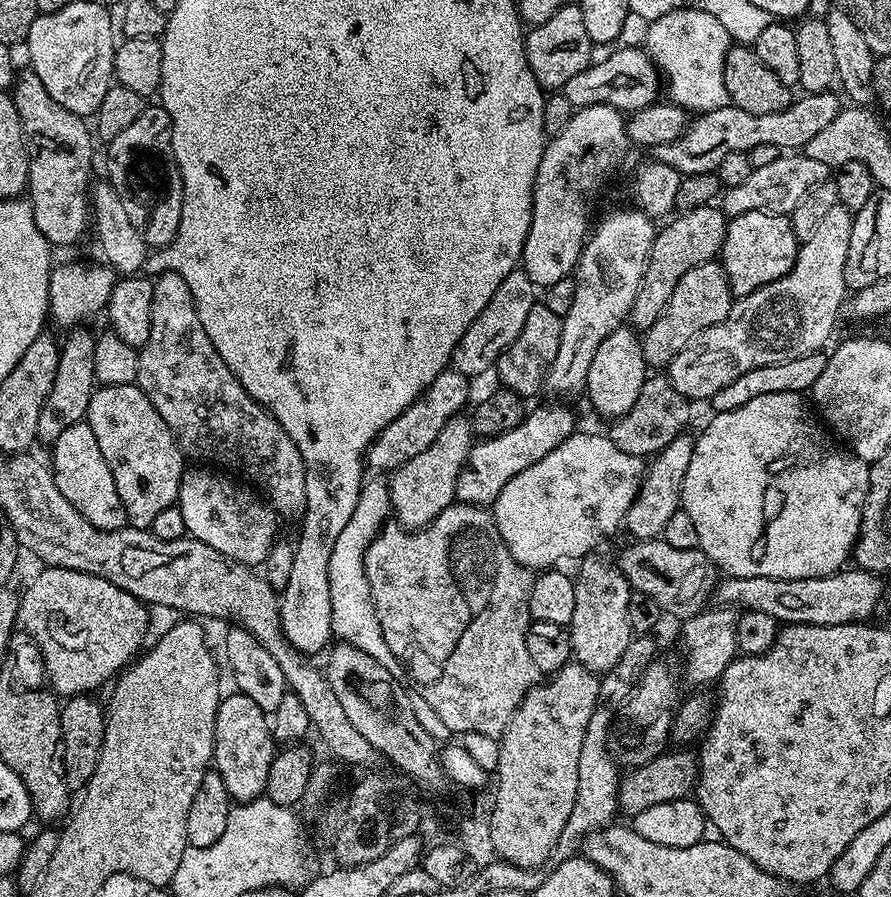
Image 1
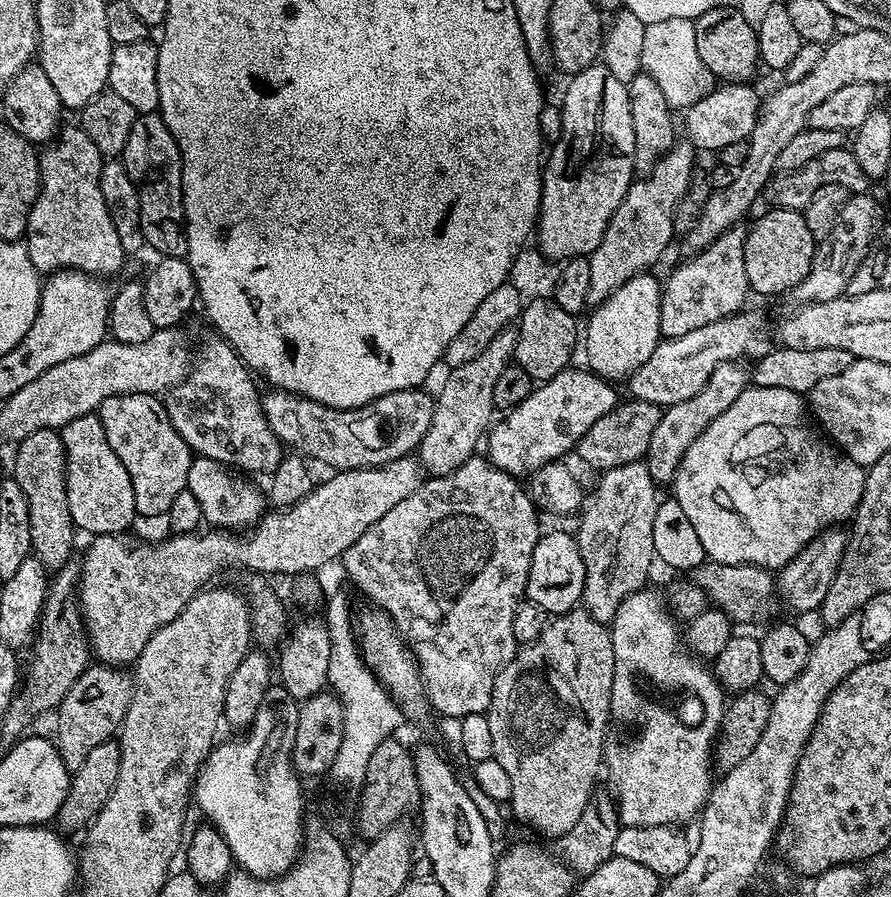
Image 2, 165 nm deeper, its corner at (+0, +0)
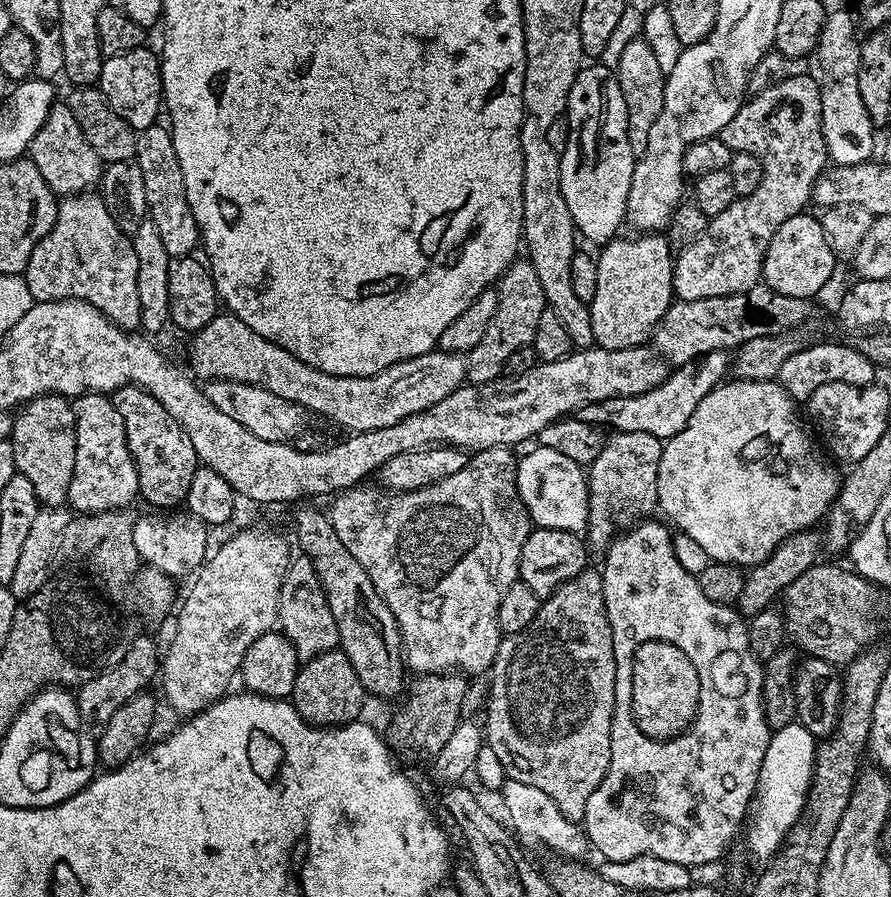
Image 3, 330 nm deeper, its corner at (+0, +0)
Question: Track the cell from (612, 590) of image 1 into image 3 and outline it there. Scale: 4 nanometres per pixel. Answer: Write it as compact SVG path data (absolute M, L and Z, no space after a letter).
M613 431L604 441L604 448L587 469L588 527L586 540L593 549L607 549L617 531L612 519L619 512L629 512L644 518L657 511L658 462L662 458L663 443L654 434Z

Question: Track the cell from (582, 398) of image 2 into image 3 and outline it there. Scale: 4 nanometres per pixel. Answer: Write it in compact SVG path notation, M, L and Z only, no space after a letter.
M711 352L669 371L667 378L658 386L654 386L654 390L646 390L644 394L637 396L606 398L602 402L587 404L585 408L579 409L578 416L587 424L603 426L617 432L654 434L654 438L663 442L683 430L686 422L690 422L690 414L698 410L698 402L702 402L702 398L706 398L706 394L710 394L710 390L714 390L729 372L729 353Z

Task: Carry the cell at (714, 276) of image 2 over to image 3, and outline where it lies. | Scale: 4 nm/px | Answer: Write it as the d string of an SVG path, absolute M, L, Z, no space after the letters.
M805 74L798 78L786 78L786 82L778 82L774 86L770 86L766 90L755 93L751 98L745 99L741 104L738 114L734 114L734 118L730 118L730 122L726 122L726 126L718 135L722 142L726 142L726 146L730 146L733 152L745 152L754 158L758 158L758 162L762 166L764 176L760 179L758 189L759 199L764 200L780 200L780 204L752 204L756 202L737 202L731 204L727 210L722 210L722 214L711 217L709 219L706 230L694 242L690 242L690 246L686 246L686 250L679 253L675 257L674 267L672 270L672 290L676 300L697 300L698 298L722 298L730 294L742 294L746 290L757 287L761 283L764 274L764 255L770 246L770 238L774 238L774 234L778 234L778 226L782 226L782 222L786 222L786 218L794 218L801 215L805 211L804 207L809 207L812 191L814 190L814 182L820 177L826 165L829 163L828 147L824 141L822 134L822 98L820 97L820 86L815 79L811 80L811 75Z

